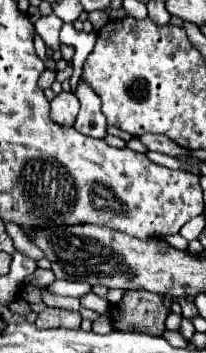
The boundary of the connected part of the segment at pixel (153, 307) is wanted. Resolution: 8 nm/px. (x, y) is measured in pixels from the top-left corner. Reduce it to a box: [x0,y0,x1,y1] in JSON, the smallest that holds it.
[109,291,169,337]

